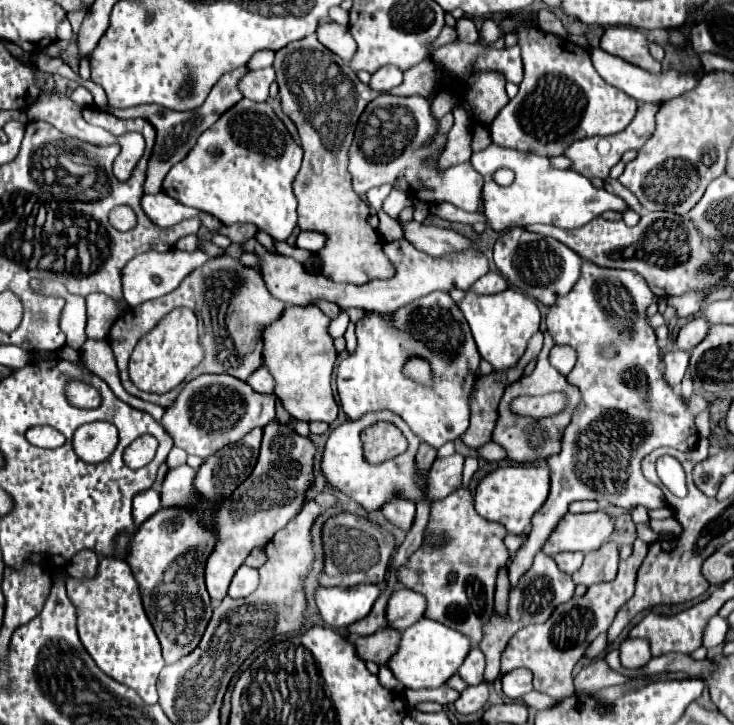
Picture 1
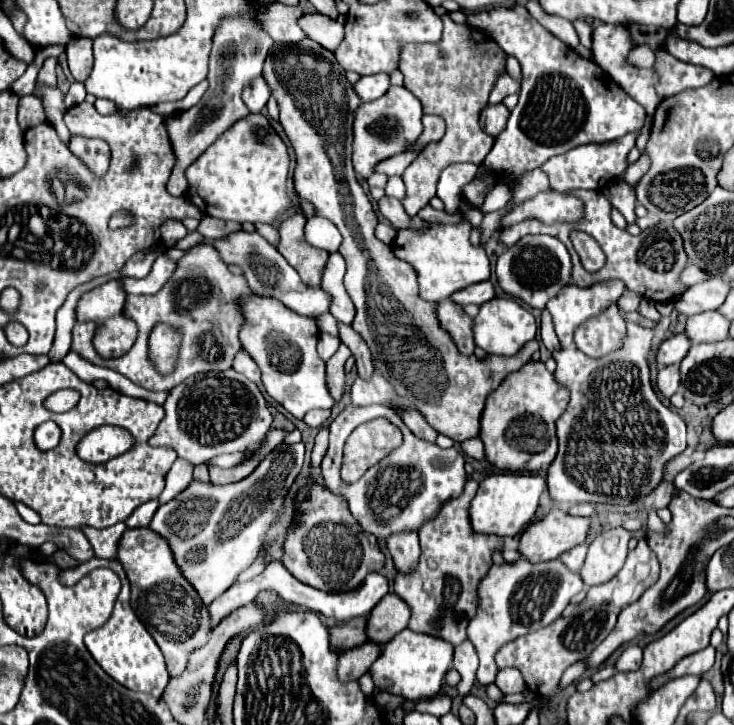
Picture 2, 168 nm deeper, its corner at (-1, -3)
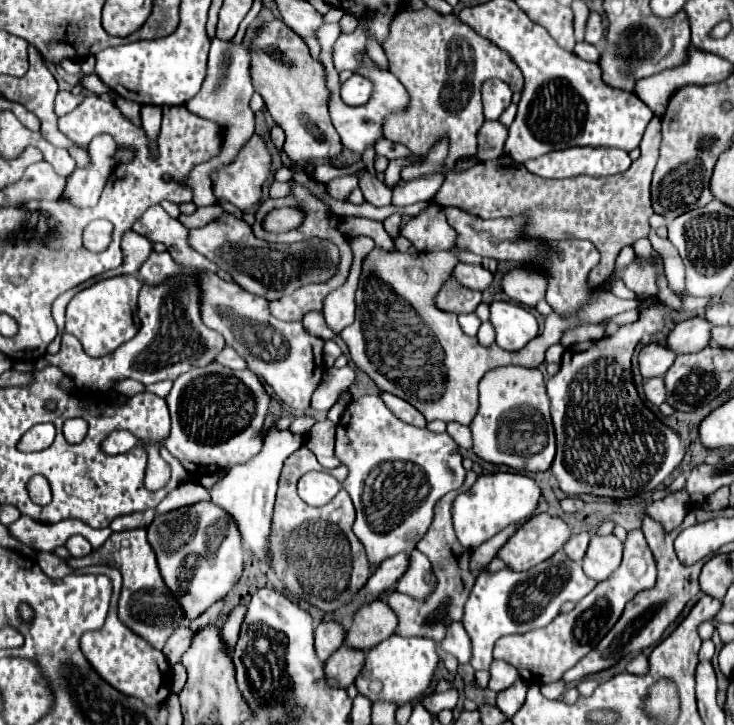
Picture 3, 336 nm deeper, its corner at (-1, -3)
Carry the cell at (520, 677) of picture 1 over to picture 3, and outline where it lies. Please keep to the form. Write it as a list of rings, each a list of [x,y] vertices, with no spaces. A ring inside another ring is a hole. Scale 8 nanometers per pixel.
[[[498,659],[492,661],[492,665],[490,665],[490,683],[488,683],[488,687],[492,691],[498,693],[498,691],[510,687],[516,679],[518,679],[518,671],[514,667],[510,667],[510,665],[506,665]]]

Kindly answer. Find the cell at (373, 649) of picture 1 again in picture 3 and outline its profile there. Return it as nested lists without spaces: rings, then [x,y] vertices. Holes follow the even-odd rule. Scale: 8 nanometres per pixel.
[[[342,645],[324,663],[326,683],[330,683],[330,687],[342,687],[342,689],[346,689],[358,677],[360,669],[362,669],[362,663],[364,663],[364,653],[362,651],[350,649],[350,647]]]

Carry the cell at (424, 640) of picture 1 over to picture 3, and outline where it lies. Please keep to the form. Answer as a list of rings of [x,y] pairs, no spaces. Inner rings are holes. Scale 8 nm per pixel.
[[[390,635],[366,653],[362,671],[354,681],[360,695],[366,695],[372,703],[390,701],[396,705],[418,701],[428,691],[434,669],[438,665],[438,643],[424,637],[400,637]]]

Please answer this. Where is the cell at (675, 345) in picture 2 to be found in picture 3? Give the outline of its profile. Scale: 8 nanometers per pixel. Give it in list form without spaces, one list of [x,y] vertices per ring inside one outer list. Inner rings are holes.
[[[650,343],[642,347],[638,353],[638,369],[642,379],[664,377],[674,359],[676,355],[668,347],[664,347],[664,343]]]

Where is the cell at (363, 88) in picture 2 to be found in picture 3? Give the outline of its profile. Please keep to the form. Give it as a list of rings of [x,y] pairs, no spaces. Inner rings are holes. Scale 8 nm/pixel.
[[[352,75],[346,83],[342,83],[342,89],[340,89],[340,97],[346,105],[352,105],[352,107],[358,107],[358,105],[364,105],[372,95],[372,83],[360,75]]]

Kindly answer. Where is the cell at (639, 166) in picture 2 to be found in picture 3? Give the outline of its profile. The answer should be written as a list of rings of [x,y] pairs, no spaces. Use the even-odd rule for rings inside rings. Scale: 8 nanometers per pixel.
[[[654,117],[648,123],[644,139],[640,143],[640,157],[626,169],[624,173],[612,177],[570,177],[570,179],[542,179],[526,171],[522,163],[514,163],[508,155],[502,155],[494,161],[476,163],[464,171],[448,169],[444,165],[446,145],[440,141],[428,155],[426,161],[414,167],[402,169],[402,181],[410,181],[422,175],[442,173],[444,183],[432,199],[440,207],[458,207],[470,215],[480,219],[498,219],[498,217],[514,217],[526,215],[524,237],[538,241],[562,241],[562,239],[588,239],[596,245],[602,259],[596,269],[592,269],[594,287],[604,283],[612,271],[614,261],[622,247],[632,245],[634,241],[648,237],[650,223],[648,219],[654,215],[650,201],[650,181],[652,171],[658,161],[660,147],[660,119]]]

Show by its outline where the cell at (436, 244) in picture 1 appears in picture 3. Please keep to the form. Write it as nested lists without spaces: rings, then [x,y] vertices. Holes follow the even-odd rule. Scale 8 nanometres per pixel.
[[[360,169],[356,173],[356,177],[358,177],[358,185],[360,185],[362,193],[364,193],[364,199],[368,203],[372,203],[376,207],[392,203],[392,191],[386,185],[382,185],[368,169]]]

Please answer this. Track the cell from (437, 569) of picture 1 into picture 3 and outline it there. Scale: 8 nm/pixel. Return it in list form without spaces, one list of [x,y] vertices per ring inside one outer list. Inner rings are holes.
[[[468,471],[466,473],[466,481],[458,491],[450,491],[448,495],[444,495],[436,507],[434,507],[434,519],[430,529],[426,531],[426,535],[418,541],[416,549],[422,551],[434,569],[434,575],[438,577],[438,587],[436,591],[426,599],[426,601],[416,601],[408,595],[402,595],[398,591],[392,591],[386,597],[386,603],[390,603],[390,607],[396,611],[398,617],[398,627],[396,633],[402,637],[426,637],[426,639],[434,639],[436,643],[440,643],[446,635],[446,625],[450,621],[462,621],[462,613],[464,613],[464,603],[468,599],[468,593],[474,585],[474,575],[470,573],[470,551],[466,547],[462,547],[454,535],[454,527],[452,527],[452,515],[450,515],[450,507],[452,501],[458,497],[458,493],[468,491],[474,481],[476,481],[476,473]]]

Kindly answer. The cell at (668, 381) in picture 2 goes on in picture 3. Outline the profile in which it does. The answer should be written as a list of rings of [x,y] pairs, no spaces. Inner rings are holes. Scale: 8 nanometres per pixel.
[[[654,377],[654,379],[644,381],[642,389],[644,389],[644,397],[650,405],[658,407],[666,401],[666,389],[664,389],[664,383],[662,383],[662,377]]]

